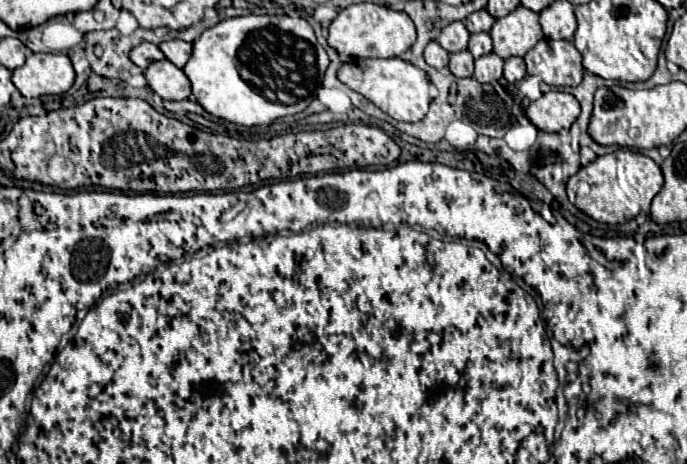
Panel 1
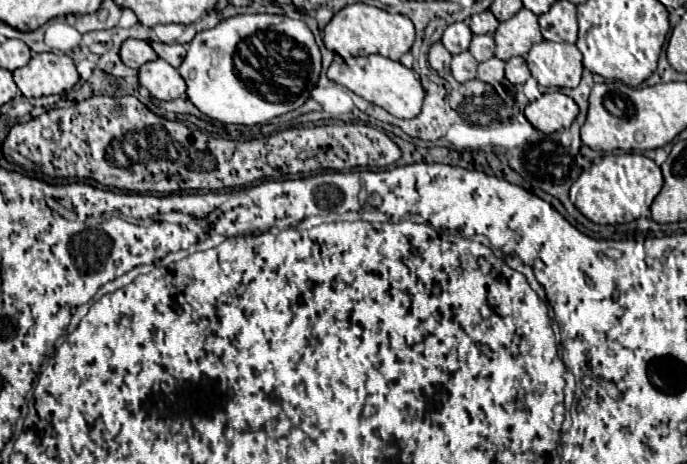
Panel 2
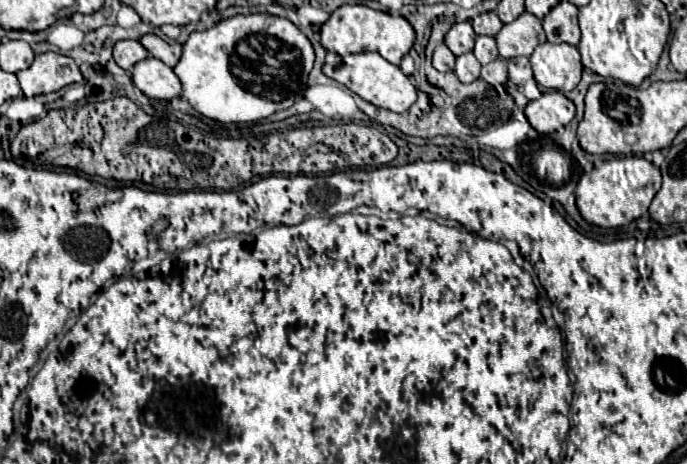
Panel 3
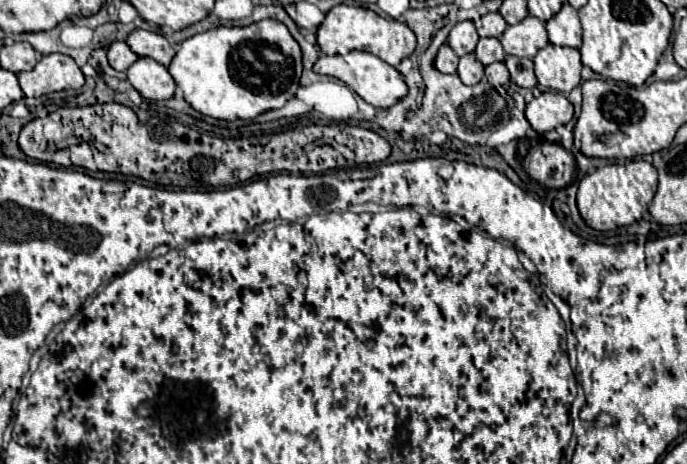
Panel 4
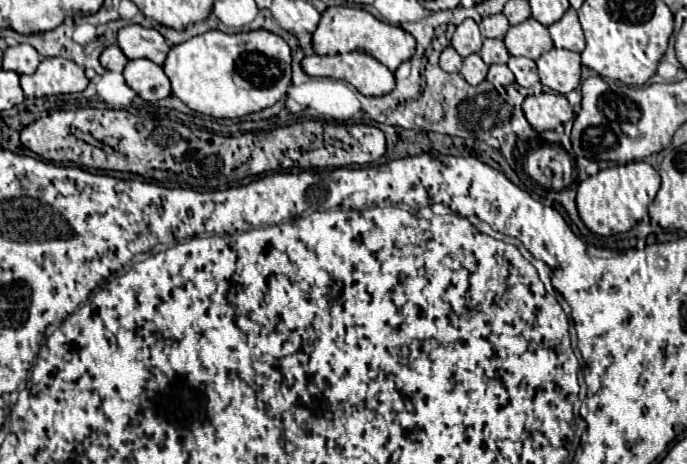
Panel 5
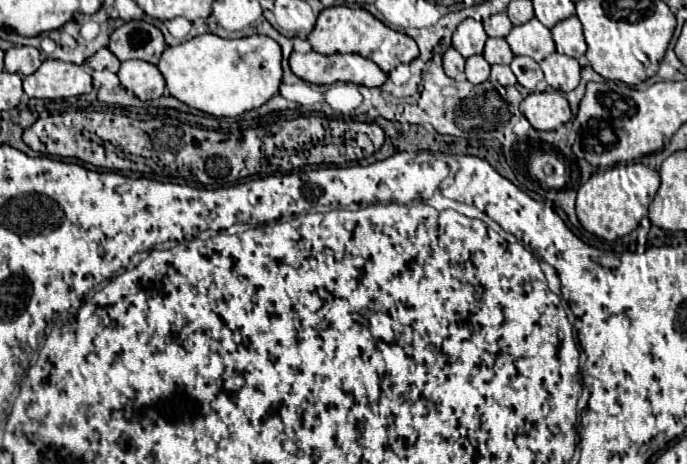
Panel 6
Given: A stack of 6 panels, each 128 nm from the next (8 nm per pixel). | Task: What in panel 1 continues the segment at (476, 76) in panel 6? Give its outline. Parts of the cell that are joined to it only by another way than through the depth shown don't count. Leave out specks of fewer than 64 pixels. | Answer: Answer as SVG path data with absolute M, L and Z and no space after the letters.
M468 50L450 54L450 66L448 68L456 78L470 78L474 74L474 58Z

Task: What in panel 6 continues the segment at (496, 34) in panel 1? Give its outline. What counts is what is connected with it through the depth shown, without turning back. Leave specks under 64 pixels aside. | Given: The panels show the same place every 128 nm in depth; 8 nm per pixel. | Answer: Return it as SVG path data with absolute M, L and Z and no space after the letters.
M536 18L526 24L514 26L512 32L506 36L506 42L516 56L528 56L536 62L542 62L546 56L556 52L550 30Z

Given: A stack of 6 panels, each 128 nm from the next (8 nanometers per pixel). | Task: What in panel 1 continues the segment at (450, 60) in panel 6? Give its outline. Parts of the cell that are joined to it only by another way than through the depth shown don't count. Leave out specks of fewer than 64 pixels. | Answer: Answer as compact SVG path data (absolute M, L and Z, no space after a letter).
M430 42L430 44L426 46L426 50L424 50L424 58L426 58L426 62L428 62L432 68L442 70L442 68L448 66L450 54L448 54L438 42Z

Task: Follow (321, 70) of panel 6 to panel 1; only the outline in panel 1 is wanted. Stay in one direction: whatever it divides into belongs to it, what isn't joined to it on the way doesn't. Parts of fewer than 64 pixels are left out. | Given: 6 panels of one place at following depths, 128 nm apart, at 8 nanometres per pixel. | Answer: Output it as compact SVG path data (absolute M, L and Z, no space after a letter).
M356 58L352 62L344 62L338 72L338 80L344 82L354 92L368 98L382 112L390 114L394 120L402 122L418 122L426 116L430 94L428 94L428 76L410 62L400 58Z

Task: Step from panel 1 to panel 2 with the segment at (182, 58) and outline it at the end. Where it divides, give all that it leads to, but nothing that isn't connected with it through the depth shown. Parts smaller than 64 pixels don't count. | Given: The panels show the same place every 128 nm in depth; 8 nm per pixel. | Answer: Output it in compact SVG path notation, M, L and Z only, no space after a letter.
M150 42L152 50L158 54L158 58L166 60L174 68L182 64L182 58L186 56L186 48L182 44L162 44L162 42Z

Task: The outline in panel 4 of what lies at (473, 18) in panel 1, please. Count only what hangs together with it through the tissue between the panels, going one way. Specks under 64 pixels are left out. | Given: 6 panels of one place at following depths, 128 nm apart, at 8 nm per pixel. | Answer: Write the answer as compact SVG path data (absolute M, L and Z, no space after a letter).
M494 12L494 14L486 14L482 16L480 20L476 20L476 30L480 36L494 36L494 38L500 38L506 30L506 20Z

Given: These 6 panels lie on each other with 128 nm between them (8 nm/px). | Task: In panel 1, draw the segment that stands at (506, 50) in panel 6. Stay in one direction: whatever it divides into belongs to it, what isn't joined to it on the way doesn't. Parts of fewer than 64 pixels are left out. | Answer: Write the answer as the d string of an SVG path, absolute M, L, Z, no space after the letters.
M486 32L472 34L472 36L470 36L468 50L472 52L474 58L480 58L480 56L490 54L490 52L492 52L492 38L490 38L490 34L486 34Z

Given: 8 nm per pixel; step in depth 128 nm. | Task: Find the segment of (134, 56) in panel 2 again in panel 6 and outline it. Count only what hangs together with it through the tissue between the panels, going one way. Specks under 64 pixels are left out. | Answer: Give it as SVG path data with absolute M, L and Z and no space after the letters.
M102 48L94 56L86 58L84 60L84 66L88 66L90 70L110 70L110 72L118 72L120 60L116 60L116 56L108 48Z

